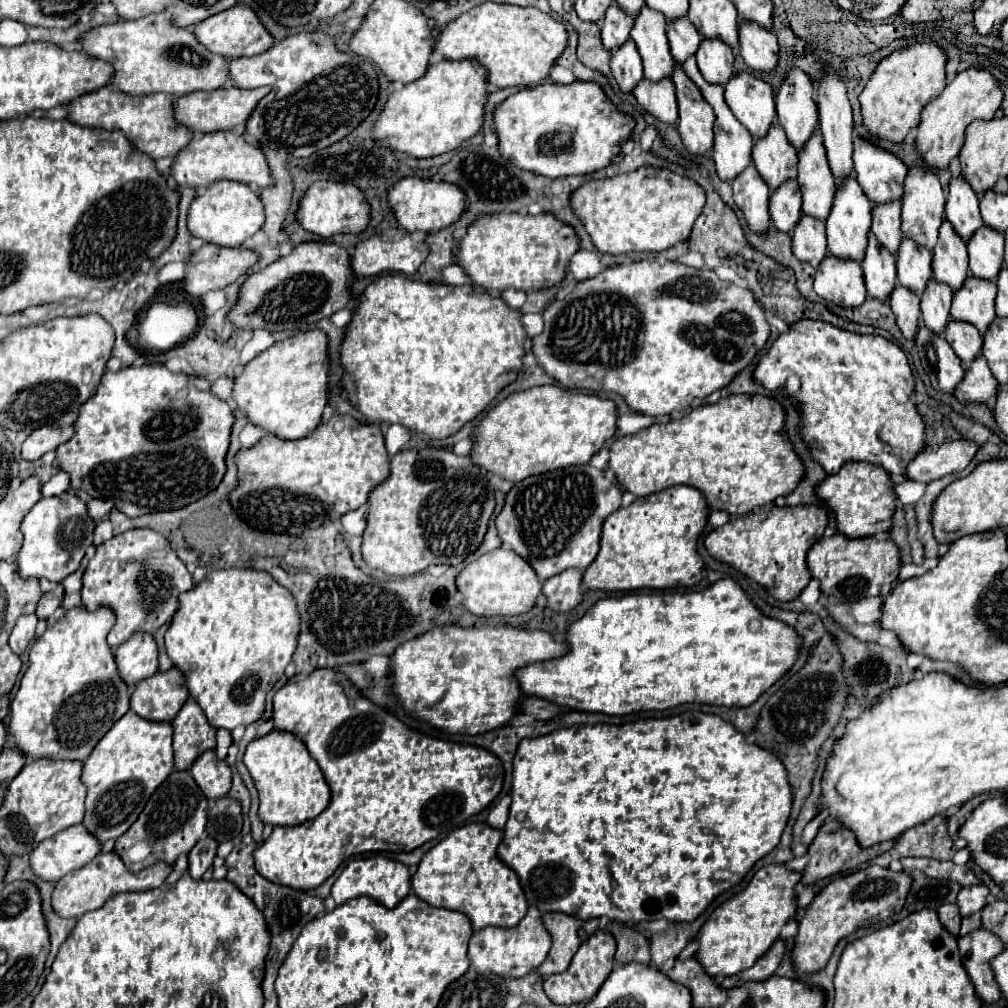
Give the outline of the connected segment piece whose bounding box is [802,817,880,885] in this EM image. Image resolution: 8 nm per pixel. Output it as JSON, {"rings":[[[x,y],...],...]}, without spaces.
{"rings":[[[828,817],[824,821],[824,825],[820,827],[816,839],[808,847],[808,853],[810,853],[810,863],[804,869],[804,877],[802,877],[802,883],[804,885],[812,885],[812,883],[816,883],[820,879],[830,877],[830,875],[836,875],[836,873],[842,873],[842,871],[852,871],[852,869],[868,863],[870,859],[874,859],[874,857],[880,855],[880,845],[862,847],[858,843],[856,835],[846,825],[842,825],[834,817]]]}

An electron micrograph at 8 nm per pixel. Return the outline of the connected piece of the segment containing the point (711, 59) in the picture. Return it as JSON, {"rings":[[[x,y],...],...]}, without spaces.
{"rings":[[[702,39],[696,51],[696,59],[700,73],[708,83],[726,85],[734,75],[734,53],[730,45],[722,43],[722,39]]]}

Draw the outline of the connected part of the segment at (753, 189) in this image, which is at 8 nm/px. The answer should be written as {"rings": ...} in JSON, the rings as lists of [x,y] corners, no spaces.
{"rings":[[[752,163],[748,167],[748,171],[742,171],[732,181],[732,189],[734,189],[734,201],[742,209],[744,217],[748,221],[748,227],[752,231],[764,233],[770,223],[770,217],[768,217],[770,189],[768,189],[766,181],[758,175],[758,171]]]}

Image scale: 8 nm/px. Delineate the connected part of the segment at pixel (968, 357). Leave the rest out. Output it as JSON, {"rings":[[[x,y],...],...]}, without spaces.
{"rings":[[[950,319],[942,335],[946,337],[946,341],[954,349],[954,353],[962,359],[964,365],[970,365],[982,349],[982,335],[972,323],[958,323],[956,319]]]}

